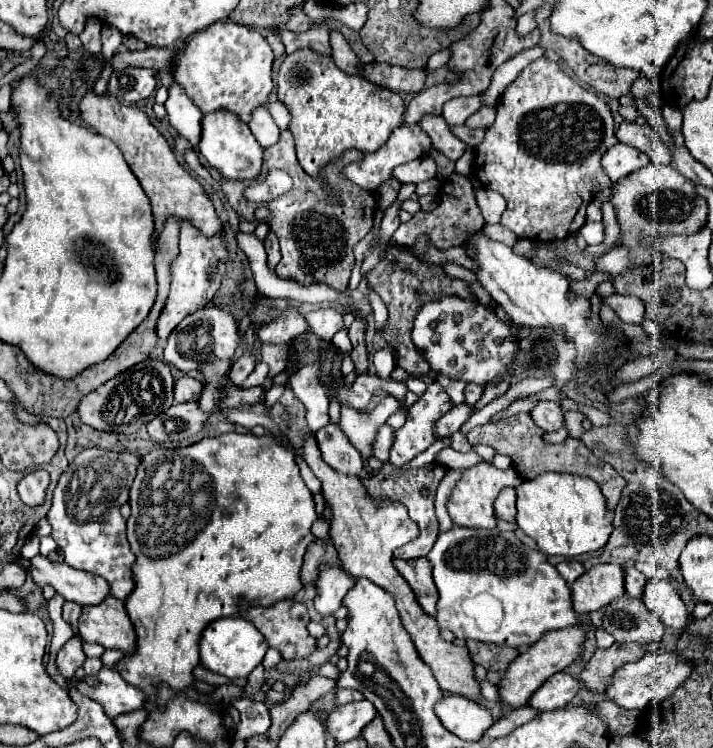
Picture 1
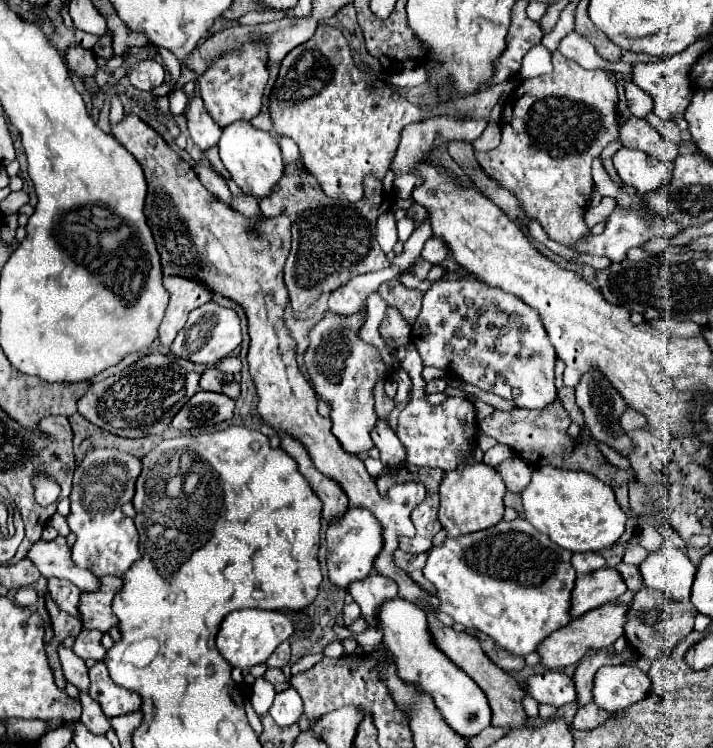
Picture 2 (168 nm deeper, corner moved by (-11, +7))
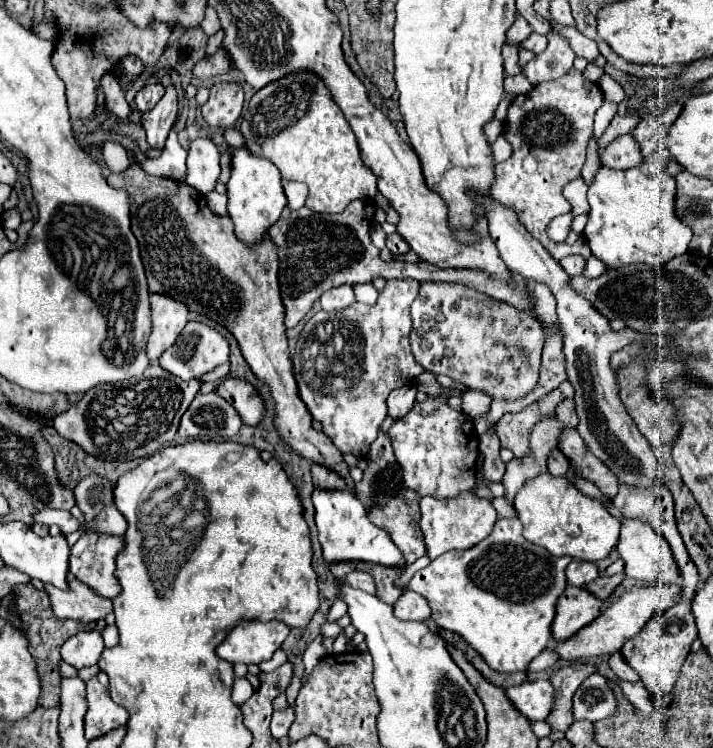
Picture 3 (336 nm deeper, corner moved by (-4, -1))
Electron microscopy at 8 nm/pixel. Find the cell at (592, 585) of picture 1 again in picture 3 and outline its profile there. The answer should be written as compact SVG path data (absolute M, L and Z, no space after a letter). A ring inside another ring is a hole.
M567 587L557 603L553 639L563 641L569 635L575 635L601 613L601 605L603 601L593 593L587 593L585 587Z

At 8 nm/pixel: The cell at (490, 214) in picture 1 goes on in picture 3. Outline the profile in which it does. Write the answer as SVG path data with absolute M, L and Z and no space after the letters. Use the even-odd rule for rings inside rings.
M571 255L571 257L565 257L565 259L561 261L561 265L563 265L563 269L565 269L571 277L575 277L575 275L581 275L581 273L583 273L583 269L585 269L585 259L583 259L583 257L577 257L577 255Z

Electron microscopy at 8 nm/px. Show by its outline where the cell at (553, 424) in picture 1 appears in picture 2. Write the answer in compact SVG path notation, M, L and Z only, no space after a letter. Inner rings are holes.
M476 277L436 281L424 293L422 309L412 327L410 339L416 345L424 365L450 371L452 375L464 379L466 383L472 383L484 391L492 391L508 401L514 401L516 407L542 409L556 399L554 387L556 351L548 341L548 335L536 309L528 307L516 295L490 287Z

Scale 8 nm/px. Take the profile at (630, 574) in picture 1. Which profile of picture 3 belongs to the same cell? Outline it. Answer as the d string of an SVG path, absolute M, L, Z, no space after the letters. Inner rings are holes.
M621 573L621 575L613 575L613 577L607 577L607 575L601 575L601 577L597 577L595 581L591 581L589 585L585 585L591 593L595 593L599 599L607 599L615 589L617 589L617 585L621 583L625 579L625 575Z

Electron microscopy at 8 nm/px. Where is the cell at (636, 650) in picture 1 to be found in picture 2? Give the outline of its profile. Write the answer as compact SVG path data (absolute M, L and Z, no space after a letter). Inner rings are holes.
M626 649L622 655L612 655L612 653L606 653L606 651L598 651L594 655L588 655L586 659L582 659L578 663L578 669L574 671L574 685L576 685L576 703L578 707L586 705L592 701L592 681L594 681L594 675L596 671L602 667L602 665L620 665L628 659L632 659L634 653L630 649Z

